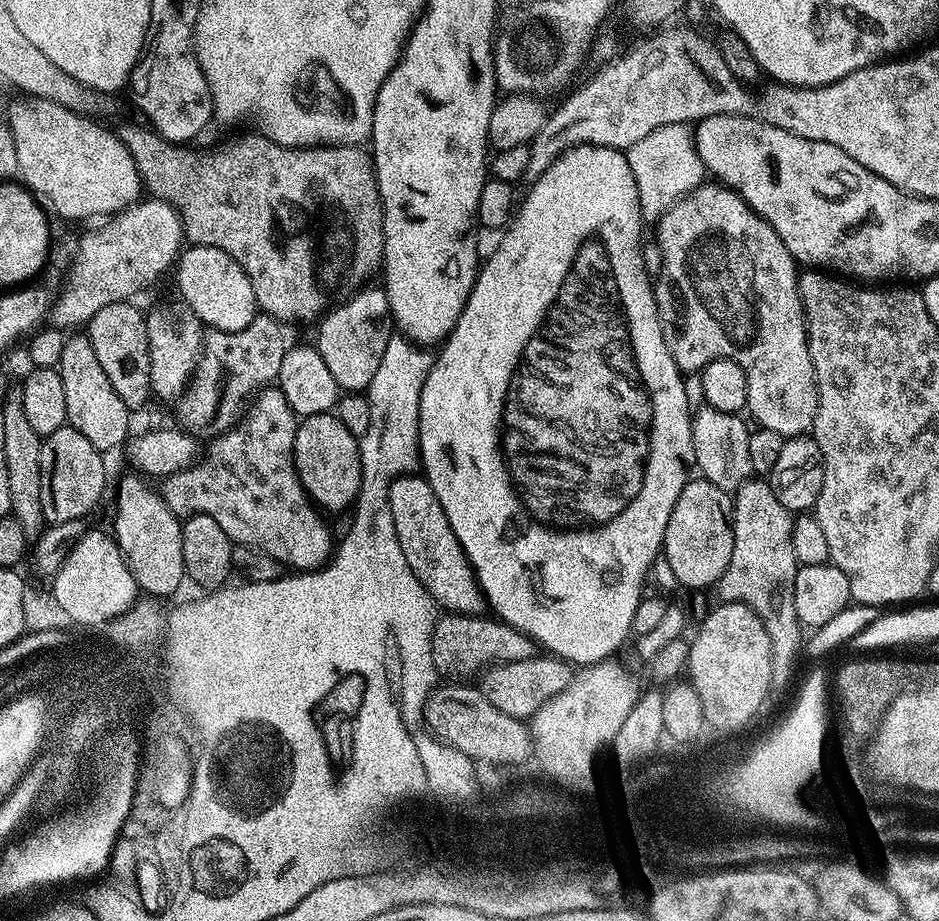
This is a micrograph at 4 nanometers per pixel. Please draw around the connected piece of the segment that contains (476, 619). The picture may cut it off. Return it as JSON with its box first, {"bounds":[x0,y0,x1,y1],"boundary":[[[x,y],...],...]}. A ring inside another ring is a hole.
{"bounds":[432,614,538,677],"boundary":[[[444,614],[437,619],[432,631],[432,661],[441,677],[468,676],[493,662],[530,660],[537,655],[538,645],[532,637],[499,618],[487,620],[486,617],[484,614]]]}

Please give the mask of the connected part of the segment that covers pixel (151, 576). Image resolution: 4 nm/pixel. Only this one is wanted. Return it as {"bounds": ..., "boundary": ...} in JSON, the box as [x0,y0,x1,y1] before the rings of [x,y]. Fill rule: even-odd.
{"bounds":[114,475,186,598],"boundary":[[[131,475],[120,484],[120,497],[116,500],[114,539],[141,593],[152,598],[172,596],[179,590],[180,583],[185,583],[186,580],[182,558],[181,517],[168,509],[159,491],[151,492],[139,475]]]}

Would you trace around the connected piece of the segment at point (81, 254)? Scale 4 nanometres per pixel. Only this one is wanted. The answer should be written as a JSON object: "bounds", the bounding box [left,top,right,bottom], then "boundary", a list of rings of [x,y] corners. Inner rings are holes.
{"bounds":[50,199,183,329],"boundary":[[[141,199],[123,212],[109,215],[101,224],[101,228],[86,233],[76,248],[64,293],[57,298],[56,309],[50,312],[53,325],[65,329],[75,324],[84,326],[102,306],[131,301],[136,298],[132,296],[150,287],[179,255],[183,228],[176,212],[164,200]]]}

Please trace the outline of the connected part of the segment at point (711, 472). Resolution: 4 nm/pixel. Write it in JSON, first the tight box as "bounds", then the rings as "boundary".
{"bounds":[692,406,753,494],"boundary":[[[707,406],[701,407],[701,412],[698,411],[693,415],[692,418],[692,441],[694,442],[694,454],[696,455],[696,459],[694,461],[695,467],[700,467],[699,475],[703,477],[703,479],[708,480],[714,486],[718,486],[722,491],[727,492],[729,494],[735,493],[737,488],[740,488],[749,478],[753,475],[752,472],[752,444],[748,441],[748,428],[744,425],[744,416],[734,413],[734,412],[723,412],[722,410],[714,410],[713,408],[709,408]]]}

